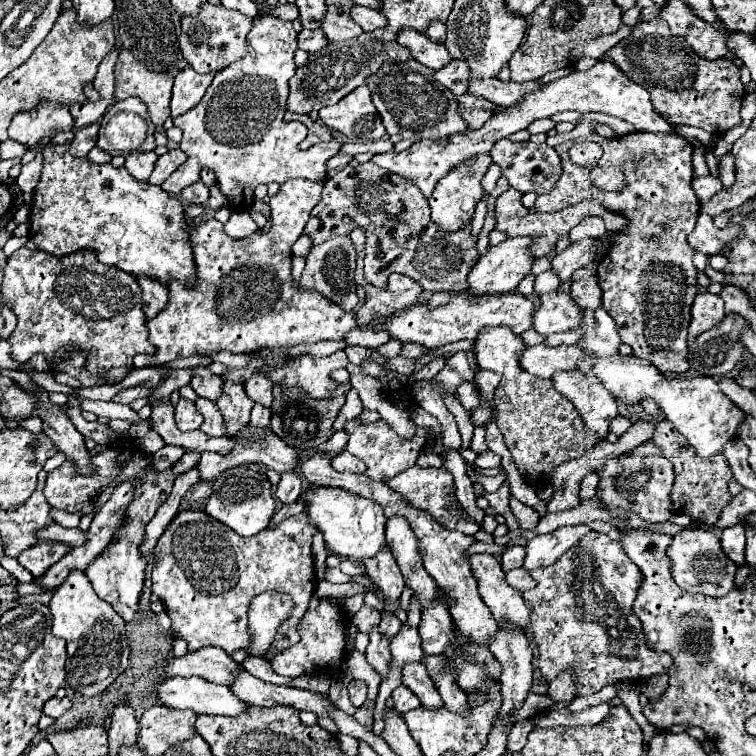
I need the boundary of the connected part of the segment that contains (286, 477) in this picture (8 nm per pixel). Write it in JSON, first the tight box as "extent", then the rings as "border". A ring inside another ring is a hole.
{"extent":[275,472,301,504],"border":[[[295,472],[281,474],[281,482],[279,482],[275,494],[283,504],[297,502],[299,494],[301,494],[301,478],[299,478],[299,474],[295,474]]]}

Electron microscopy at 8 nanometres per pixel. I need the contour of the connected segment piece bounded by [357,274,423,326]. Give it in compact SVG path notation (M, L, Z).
M391 274L387 288L375 288L375 290L367 290L367 300L361 306L361 310L357 312L359 324L371 324L373 318L383 318L387 314L395 314L405 310L407 306L415 304L421 296L423 288L403 276L403 274Z

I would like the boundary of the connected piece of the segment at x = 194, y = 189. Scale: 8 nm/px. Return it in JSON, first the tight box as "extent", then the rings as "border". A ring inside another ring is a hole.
{"extent":[181,180,209,204],"border":[[[199,180],[191,186],[187,186],[183,192],[181,192],[181,198],[189,204],[207,204],[209,200],[209,188]]]}

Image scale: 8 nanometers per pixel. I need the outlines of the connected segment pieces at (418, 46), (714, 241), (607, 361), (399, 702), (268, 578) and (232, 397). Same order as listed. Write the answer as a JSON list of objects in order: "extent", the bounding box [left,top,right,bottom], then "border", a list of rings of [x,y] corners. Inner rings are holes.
[{"extent":[397,30,451,70],"border":[[[399,30],[397,42],[407,48],[415,60],[431,70],[441,70],[447,62],[451,62],[451,54],[443,44],[435,44],[415,30]]]},{"extent":[687,214,741,254],"border":[[[699,214],[695,230],[689,234],[687,242],[691,248],[703,254],[721,254],[723,246],[727,242],[733,242],[737,236],[741,236],[741,226],[729,222],[723,230],[715,228],[711,218],[707,214]]]},{"extent":[579,354,743,456],"border":[[[589,354],[579,368],[597,378],[615,398],[625,404],[637,404],[643,398],[653,398],[661,408],[663,416],[675,424],[675,428],[689,440],[699,456],[715,456],[723,450],[725,442],[737,436],[739,422],[743,422],[743,412],[719,390],[713,378],[687,378],[687,376],[665,376],[651,366],[647,360],[635,356],[607,356],[599,358]]]},{"extent":[391,686,421,714],"border":[[[407,686],[395,688],[393,694],[391,694],[391,698],[395,700],[395,710],[397,710],[399,714],[405,714],[407,710],[413,710],[413,708],[421,706],[419,698],[417,698],[415,694],[411,694],[411,690],[407,690]]]},{"extent":[151,510,315,654],"border":[[[189,510],[177,514],[155,546],[155,564],[151,572],[153,594],[167,606],[165,612],[173,622],[173,632],[187,640],[189,650],[199,650],[203,646],[219,646],[227,654],[239,648],[247,650],[247,606],[255,596],[267,590],[279,590],[291,594],[295,610],[285,622],[285,628],[279,630],[275,650],[297,644],[299,632],[289,628],[299,626],[315,590],[315,564],[311,552],[315,532],[305,512],[283,520],[273,530],[265,528],[251,538],[235,534],[205,512]]]},{"extent":[215,382,253,436],"border":[[[223,382],[223,394],[215,402],[225,418],[227,432],[235,436],[239,432],[239,426],[249,424],[249,412],[253,408],[253,400],[245,394],[245,388],[241,382]]]}]

